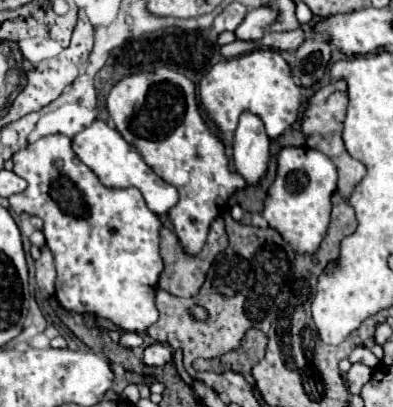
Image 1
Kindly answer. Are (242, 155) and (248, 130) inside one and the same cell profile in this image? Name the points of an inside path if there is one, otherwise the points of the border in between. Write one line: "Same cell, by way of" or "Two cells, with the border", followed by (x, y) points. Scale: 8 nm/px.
Same cell, by way of (246, 143)

